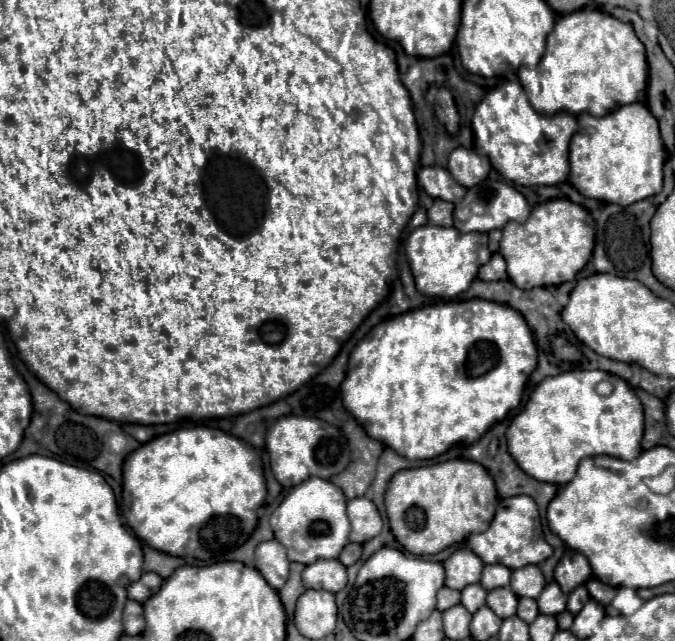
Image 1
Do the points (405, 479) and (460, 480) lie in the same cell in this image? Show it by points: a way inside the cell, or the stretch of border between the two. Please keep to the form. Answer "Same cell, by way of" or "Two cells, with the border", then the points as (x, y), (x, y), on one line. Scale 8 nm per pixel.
Same cell, by way of (433, 484)

